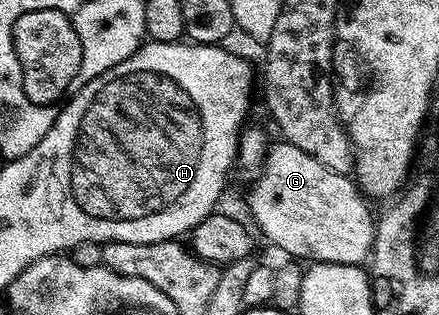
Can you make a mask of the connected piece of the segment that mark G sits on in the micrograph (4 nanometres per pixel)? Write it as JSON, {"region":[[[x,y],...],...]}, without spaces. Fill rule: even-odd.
{"region":[[[280,140],[278,144],[272,144],[268,148],[267,158],[258,170],[259,178],[251,189],[251,213],[255,216],[256,225],[254,228],[259,228],[281,252],[288,253],[291,256],[288,258],[298,259],[303,263],[362,266],[372,256],[375,243],[376,218],[373,216],[373,209],[371,213],[367,206],[368,198],[348,174],[333,172],[288,141]]]}

